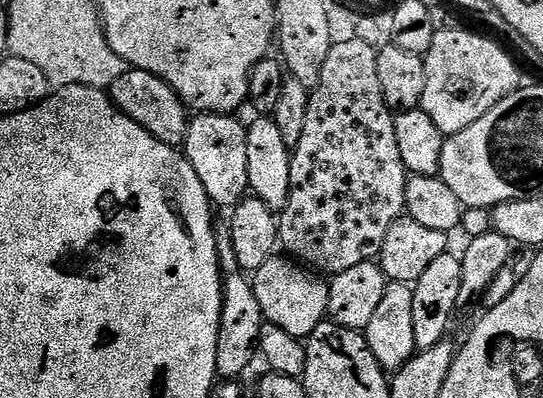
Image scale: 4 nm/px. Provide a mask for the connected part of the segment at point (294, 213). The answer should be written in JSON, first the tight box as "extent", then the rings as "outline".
{"extent":[278,38,410,277],"outline":[[[361,38],[354,42],[338,42],[332,45],[330,54],[326,54],[324,63],[324,75],[319,84],[311,89],[309,98],[309,108],[306,110],[306,128],[302,133],[302,138],[292,152],[290,162],[290,198],[283,212],[278,216],[278,240],[283,251],[292,260],[315,270],[317,273],[325,274],[329,277],[342,274],[342,270],[351,270],[354,266],[362,266],[362,262],[367,260],[375,261],[382,250],[382,242],[386,242],[386,234],[390,234],[390,226],[405,215],[408,203],[406,202],[406,186],[410,179],[410,173],[404,169],[402,154],[398,154],[398,138],[394,134],[396,125],[394,113],[384,101],[382,94],[382,82],[378,78],[378,48],[377,45],[367,44],[367,39]]]}

